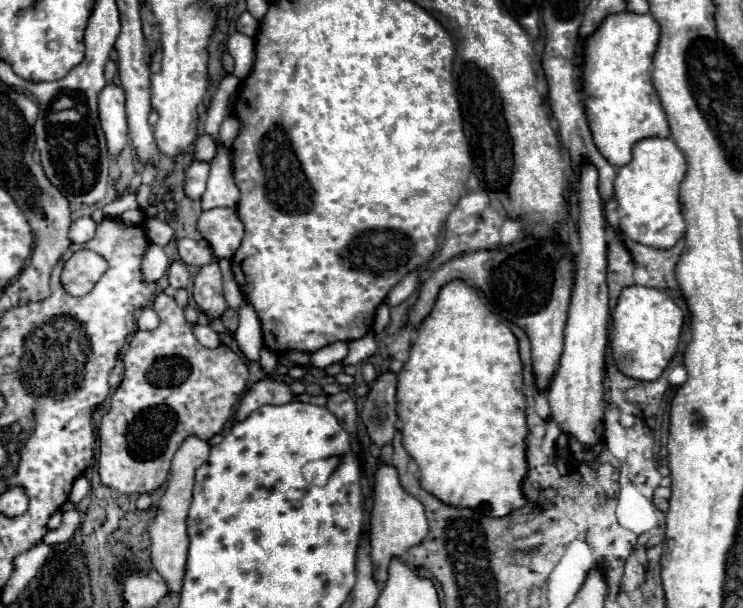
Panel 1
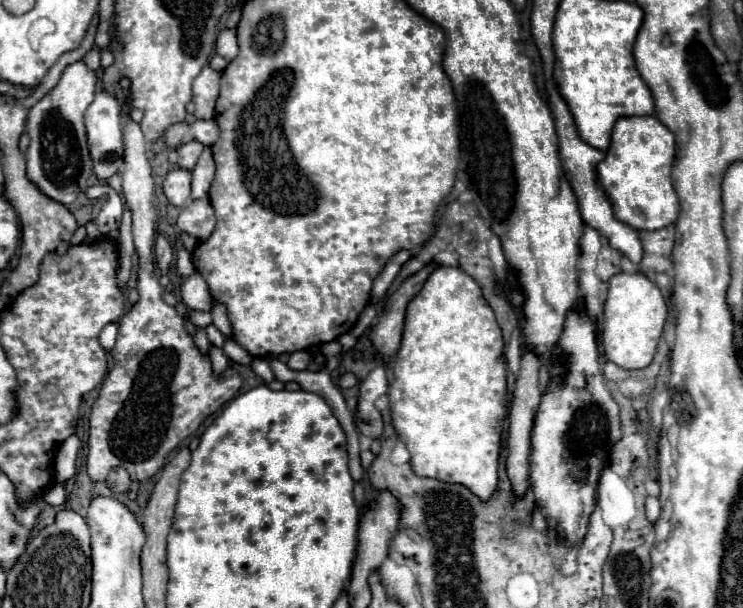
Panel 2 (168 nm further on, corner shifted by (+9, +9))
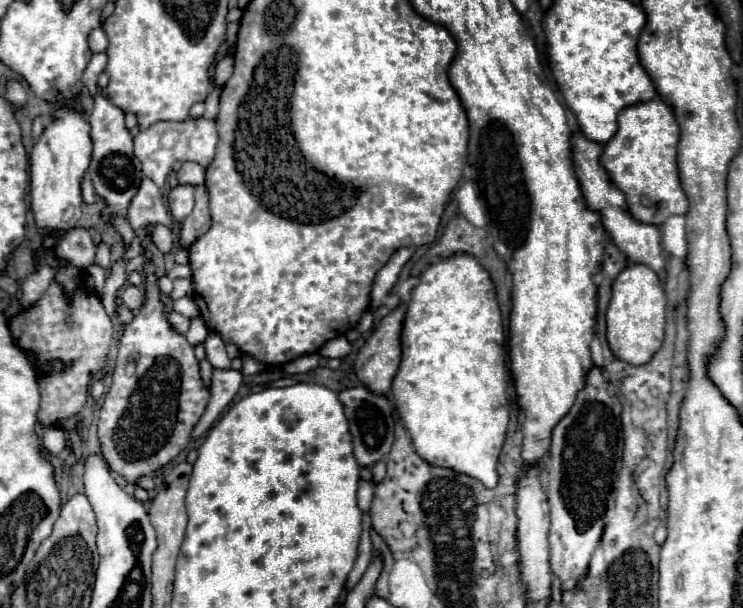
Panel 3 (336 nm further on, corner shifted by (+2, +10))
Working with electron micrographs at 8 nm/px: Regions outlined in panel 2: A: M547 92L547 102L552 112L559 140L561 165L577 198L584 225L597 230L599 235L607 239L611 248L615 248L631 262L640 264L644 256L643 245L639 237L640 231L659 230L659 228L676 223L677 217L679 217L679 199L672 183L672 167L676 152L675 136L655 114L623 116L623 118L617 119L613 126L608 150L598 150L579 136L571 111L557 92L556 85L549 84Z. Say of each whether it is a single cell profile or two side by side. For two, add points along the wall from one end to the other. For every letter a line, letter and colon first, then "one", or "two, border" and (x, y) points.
A: two, border (606, 151), (595, 167), (597, 182), (605, 191), (613, 213), (621, 221), (639, 231)

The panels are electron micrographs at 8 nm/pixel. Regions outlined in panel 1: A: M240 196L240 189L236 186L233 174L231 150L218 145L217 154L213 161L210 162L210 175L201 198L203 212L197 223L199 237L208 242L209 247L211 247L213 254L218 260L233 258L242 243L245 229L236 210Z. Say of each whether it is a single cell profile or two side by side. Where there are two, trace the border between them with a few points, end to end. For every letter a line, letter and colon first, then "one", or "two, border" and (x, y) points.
A: two, border (235, 208), (233, 206), (217, 206), (203, 211)

